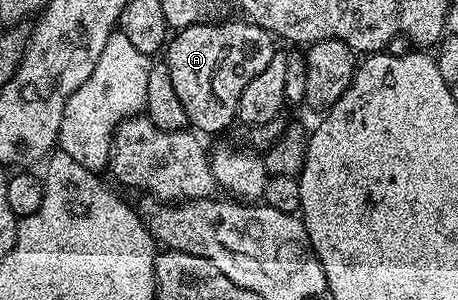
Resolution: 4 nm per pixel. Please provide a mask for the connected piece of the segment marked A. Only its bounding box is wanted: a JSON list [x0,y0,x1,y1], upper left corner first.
[165,22,277,133]

